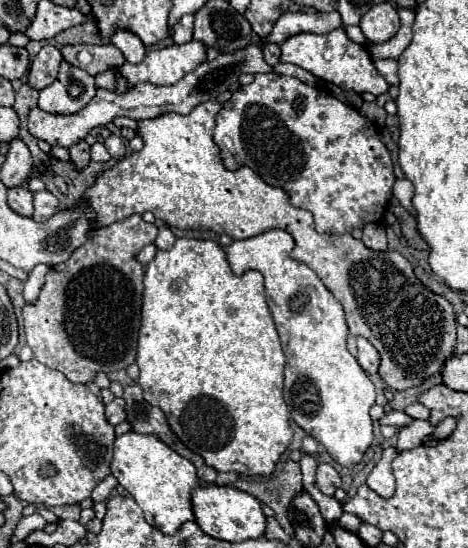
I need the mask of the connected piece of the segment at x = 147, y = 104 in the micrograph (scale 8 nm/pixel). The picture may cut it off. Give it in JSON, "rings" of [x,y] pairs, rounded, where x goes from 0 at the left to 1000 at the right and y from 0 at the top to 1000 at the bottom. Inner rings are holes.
{"rings":[[[528,84],[519,91],[506,91],[498,99],[468,99],[455,113],[434,113],[404,135],[395,135],[378,153],[370,157],[327,157],[327,153],[288,153],[271,168],[241,168],[207,161],[203,179],[186,190],[186,197],[160,204],[160,208],[105,208],[83,197],[71,197],[62,204],[62,241],[75,252],[88,252],[105,259],[109,266],[139,266],[152,270],[169,255],[177,255],[190,237],[207,230],[229,230],[254,212],[284,215],[284,219],[323,219],[361,204],[374,208],[404,208],[417,193],[464,179],[472,168],[481,168],[498,150],[506,150],[515,131],[553,135],[553,131],[579,131],[583,124],[562,109],[562,95],[553,84]]]}

